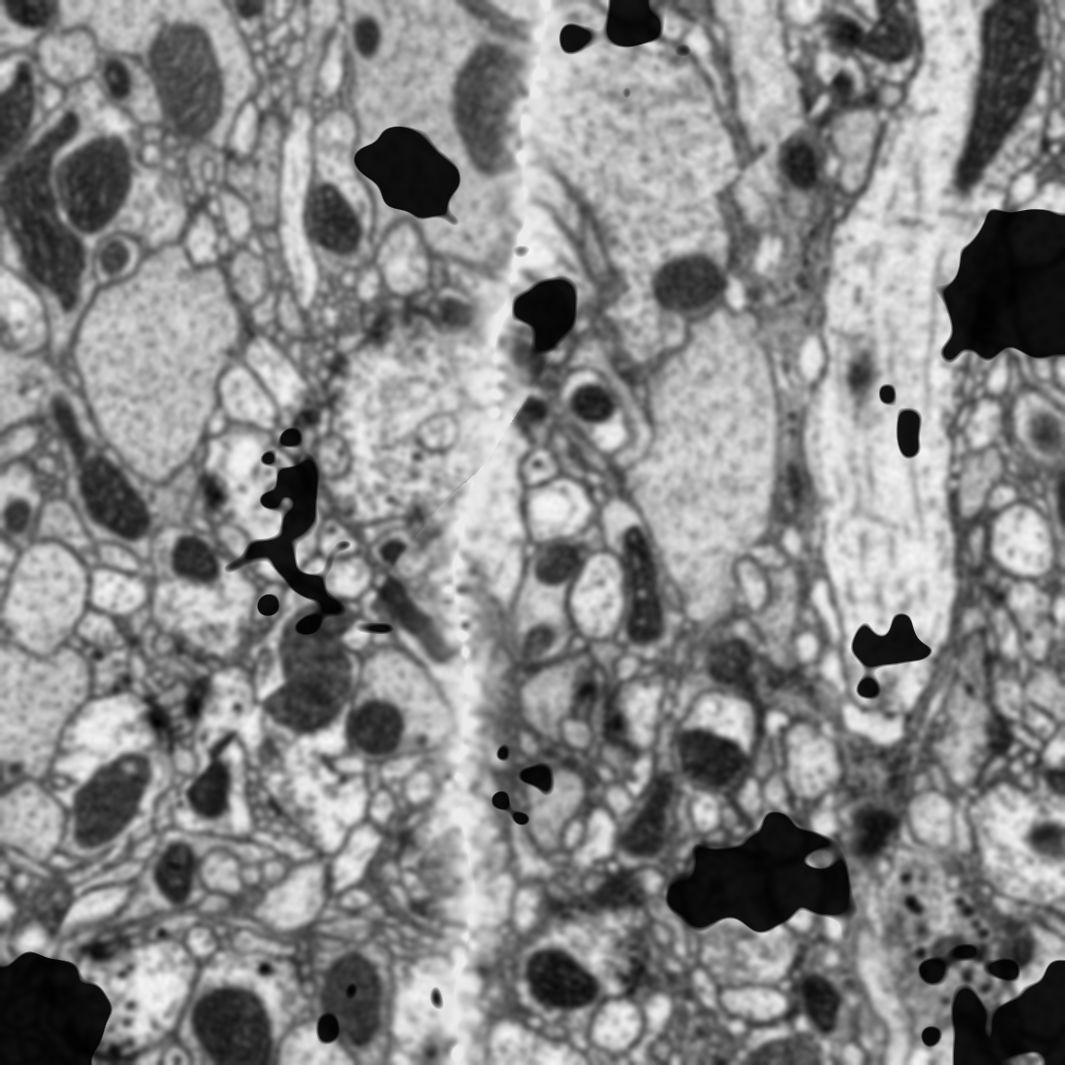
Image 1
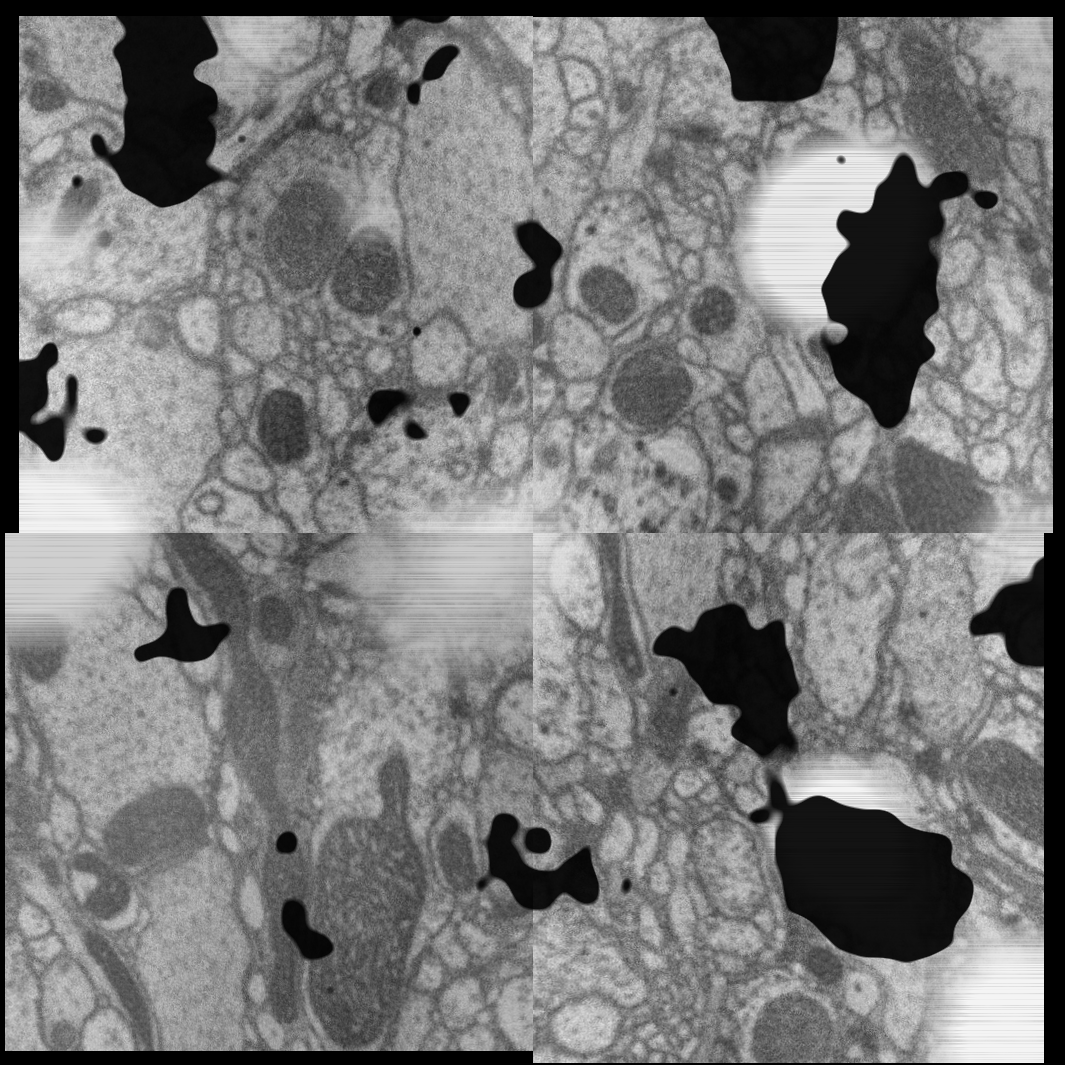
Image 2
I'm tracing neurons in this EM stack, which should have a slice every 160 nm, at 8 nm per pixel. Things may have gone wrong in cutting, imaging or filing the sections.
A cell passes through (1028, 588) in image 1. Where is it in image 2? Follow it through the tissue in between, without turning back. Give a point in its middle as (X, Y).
(478, 1045)

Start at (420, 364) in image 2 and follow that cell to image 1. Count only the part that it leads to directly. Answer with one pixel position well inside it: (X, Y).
(403, 264)

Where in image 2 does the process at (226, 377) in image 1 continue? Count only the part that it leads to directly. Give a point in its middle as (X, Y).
(241, 467)

